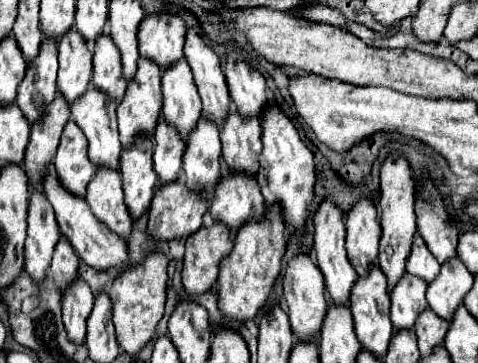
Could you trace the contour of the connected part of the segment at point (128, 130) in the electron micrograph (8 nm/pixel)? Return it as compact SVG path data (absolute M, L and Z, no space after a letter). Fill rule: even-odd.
M138 58L138 70L136 74L128 80L126 92L122 102L118 104L118 128L120 128L120 142L122 146L130 146L138 134L148 134L152 136L160 106L162 106L162 92L160 92L160 74L162 70L158 68L156 62L150 62L148 58Z

